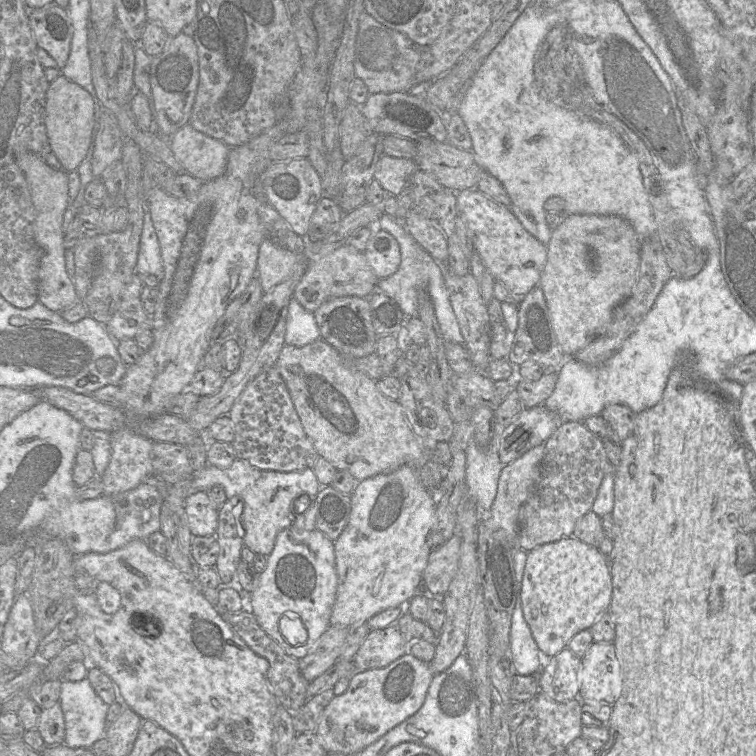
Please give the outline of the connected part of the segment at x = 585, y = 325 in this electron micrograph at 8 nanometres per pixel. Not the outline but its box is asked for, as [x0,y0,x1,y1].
[539,215,640,358]

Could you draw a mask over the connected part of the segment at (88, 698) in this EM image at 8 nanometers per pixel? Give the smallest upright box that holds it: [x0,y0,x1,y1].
[59,677,109,748]

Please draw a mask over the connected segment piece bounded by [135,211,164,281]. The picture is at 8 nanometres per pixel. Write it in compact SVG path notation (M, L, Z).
M146 211L144 216L143 230L135 272L138 275L155 275L159 281L164 276L160 245L149 211Z

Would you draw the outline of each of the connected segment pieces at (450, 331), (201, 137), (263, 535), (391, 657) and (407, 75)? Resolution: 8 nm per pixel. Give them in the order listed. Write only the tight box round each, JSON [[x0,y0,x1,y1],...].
[[375,212,464,345],[166,123,230,181],[183,459,322,556],[353,623,409,671],[355,11,429,94]]

